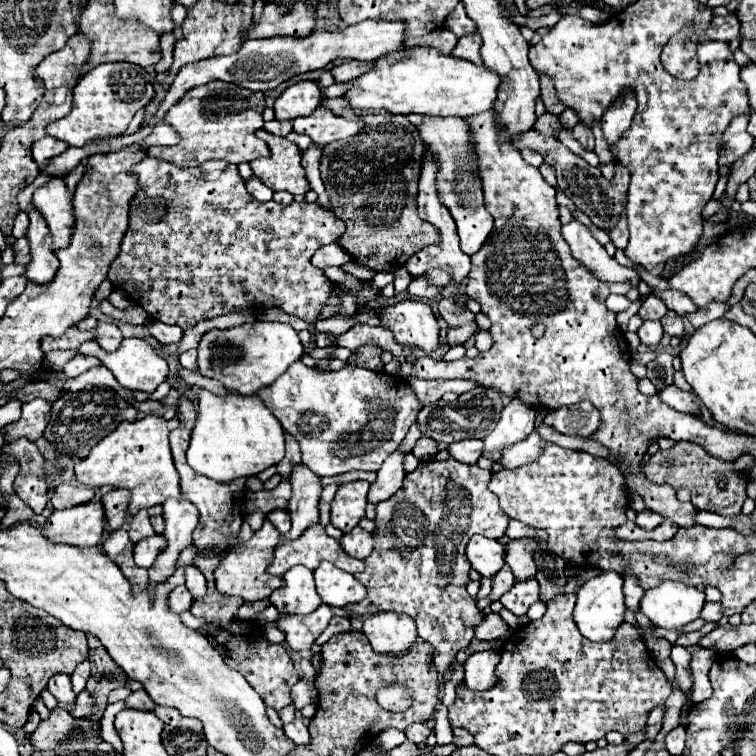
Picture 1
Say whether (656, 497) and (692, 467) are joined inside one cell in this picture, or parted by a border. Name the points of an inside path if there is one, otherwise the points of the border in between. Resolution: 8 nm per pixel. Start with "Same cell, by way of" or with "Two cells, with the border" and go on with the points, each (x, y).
Two cells, with the border (642, 472), (644, 472), (645, 477), (651, 483), (656, 483), (659, 485), (667, 484), (670, 485), (676, 491)

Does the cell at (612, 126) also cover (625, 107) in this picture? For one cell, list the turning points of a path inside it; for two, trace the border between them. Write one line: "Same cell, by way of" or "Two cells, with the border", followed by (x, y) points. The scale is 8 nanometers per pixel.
Same cell, by way of (619, 116)

